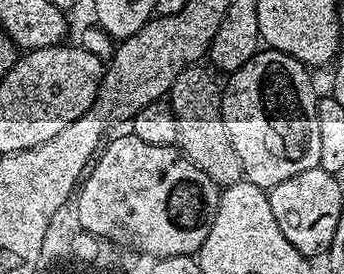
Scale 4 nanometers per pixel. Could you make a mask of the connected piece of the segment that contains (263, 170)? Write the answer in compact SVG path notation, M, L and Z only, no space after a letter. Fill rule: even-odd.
M259 49L248 64L229 75L230 83L224 86L222 95L222 119L226 125L226 137L230 139L236 156L240 156L242 177L245 181L269 191L300 172L308 172L318 166L320 160L320 120L318 119L319 91L314 91L311 71L300 60L282 51Z

